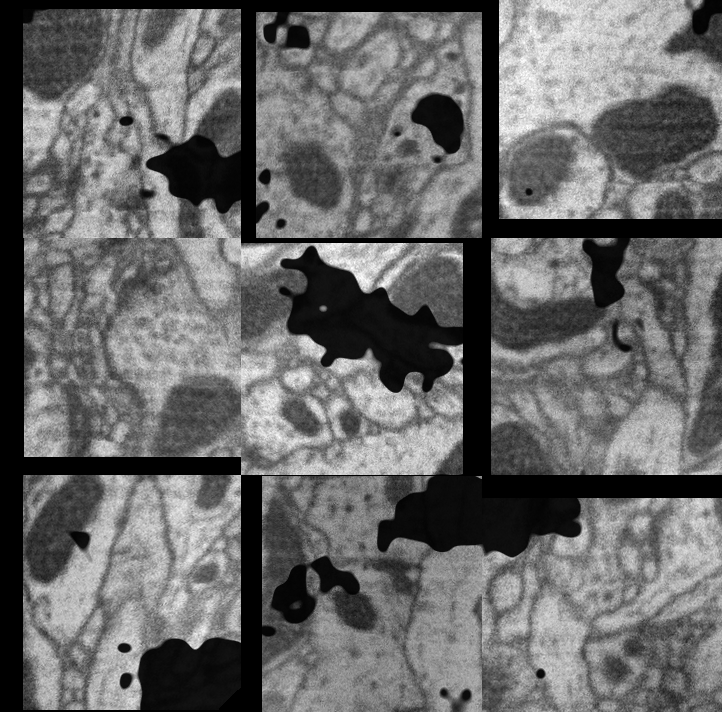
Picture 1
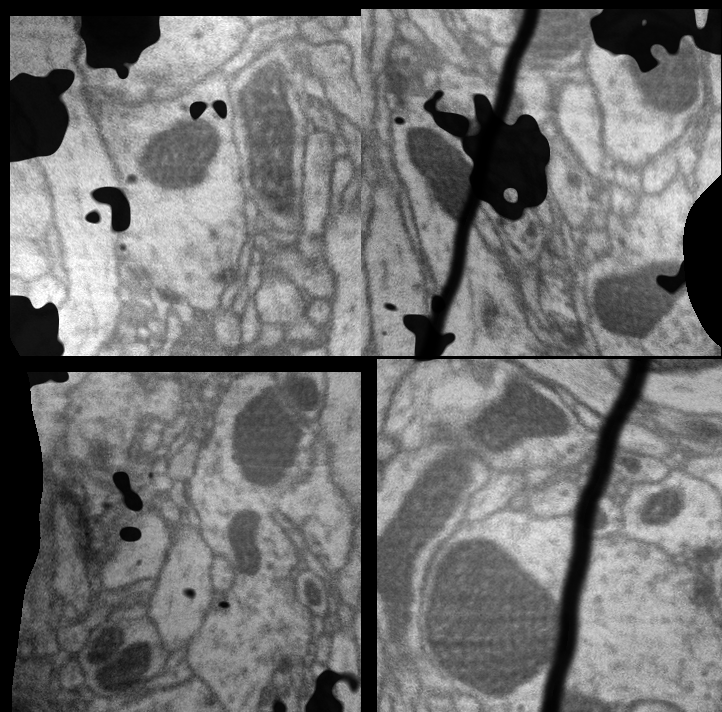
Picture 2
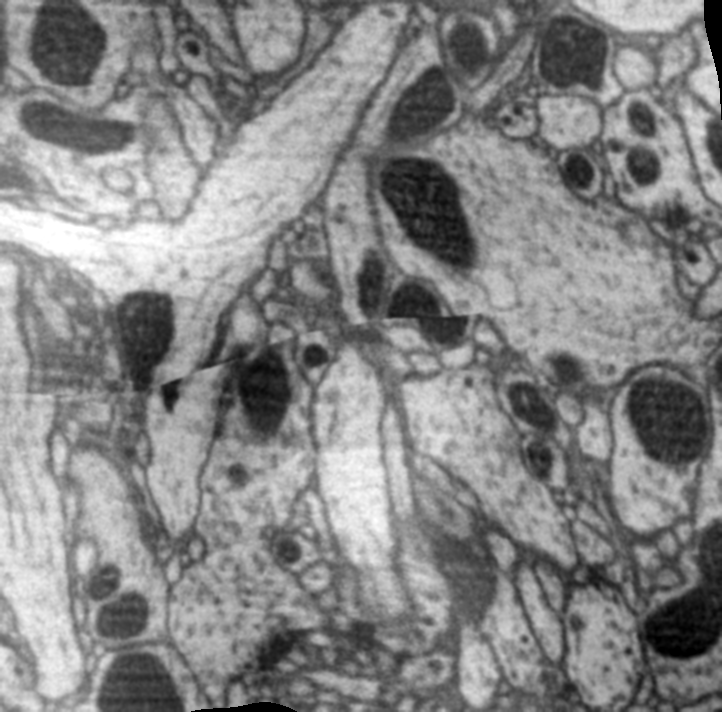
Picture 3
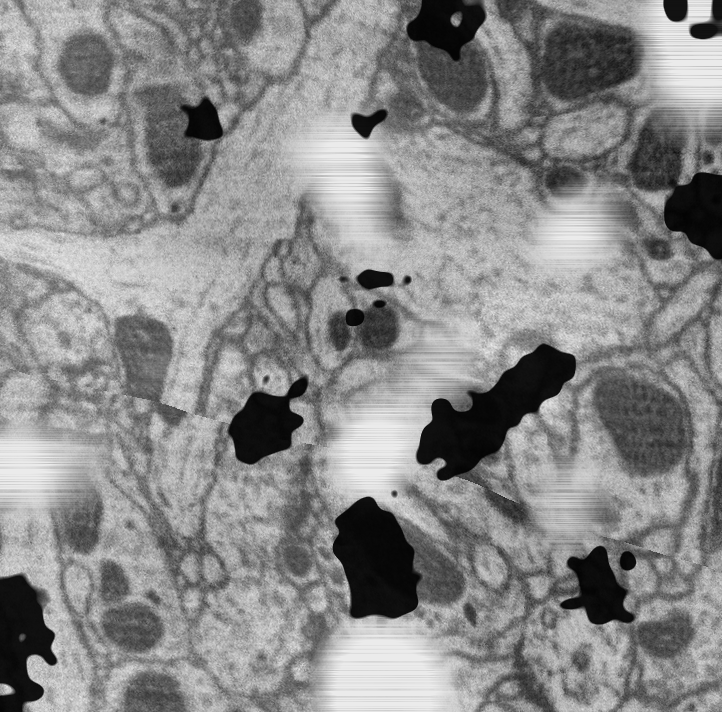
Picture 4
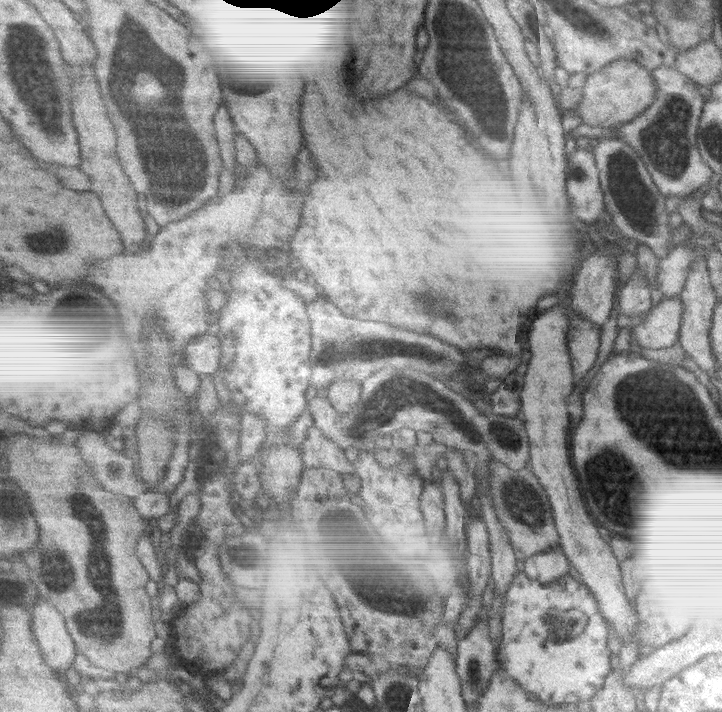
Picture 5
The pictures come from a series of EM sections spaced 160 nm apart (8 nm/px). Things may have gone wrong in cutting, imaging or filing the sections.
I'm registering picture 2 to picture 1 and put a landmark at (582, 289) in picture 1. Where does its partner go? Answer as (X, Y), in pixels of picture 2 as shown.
(409, 390)

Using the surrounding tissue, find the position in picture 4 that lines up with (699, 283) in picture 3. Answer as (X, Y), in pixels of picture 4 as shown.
(684, 279)

